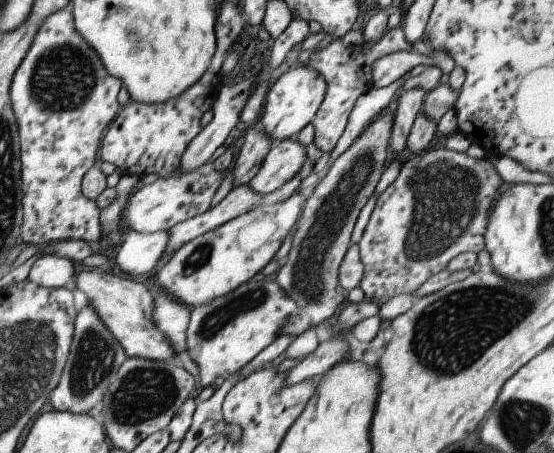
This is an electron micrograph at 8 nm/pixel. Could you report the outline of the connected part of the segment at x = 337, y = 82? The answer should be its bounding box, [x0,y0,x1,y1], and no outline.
[306,25,414,153]

